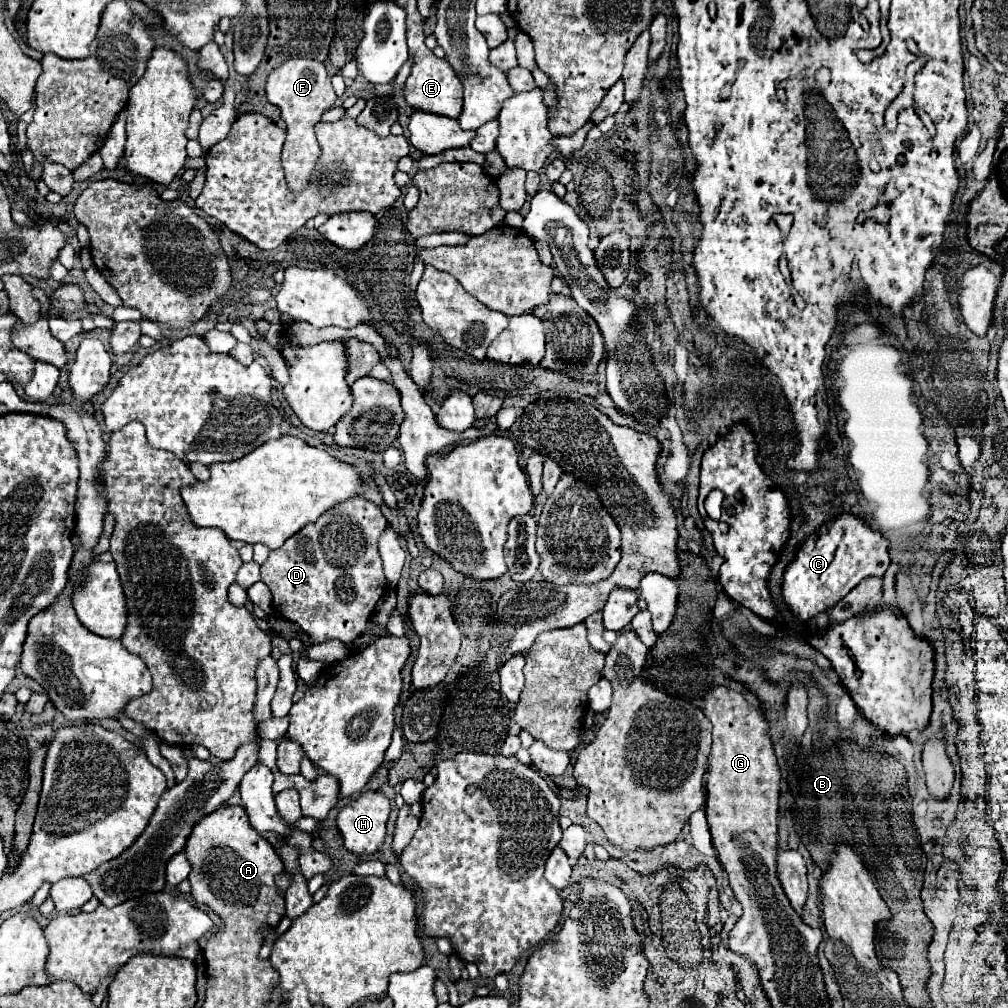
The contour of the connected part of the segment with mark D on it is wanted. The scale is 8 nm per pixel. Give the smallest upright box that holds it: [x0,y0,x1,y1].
[261,497,389,643]

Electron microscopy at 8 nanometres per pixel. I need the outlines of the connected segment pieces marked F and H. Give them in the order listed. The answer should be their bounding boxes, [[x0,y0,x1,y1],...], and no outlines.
[[267,59,337,191],[337,791,389,857]]

